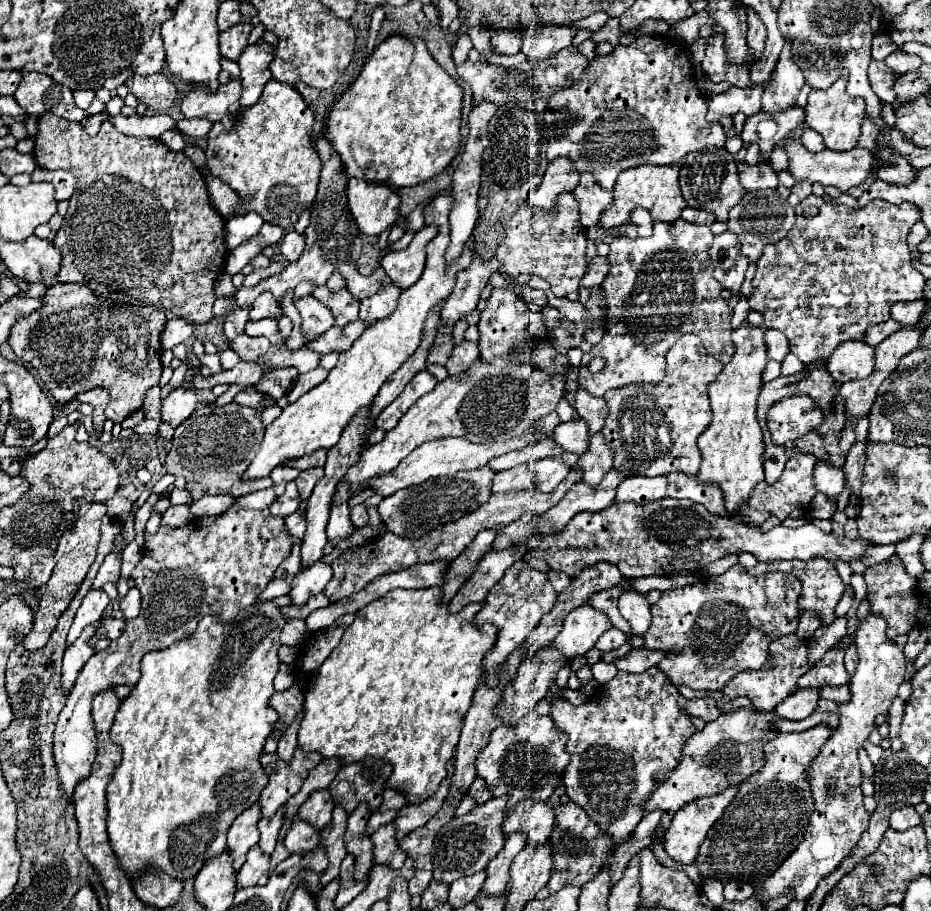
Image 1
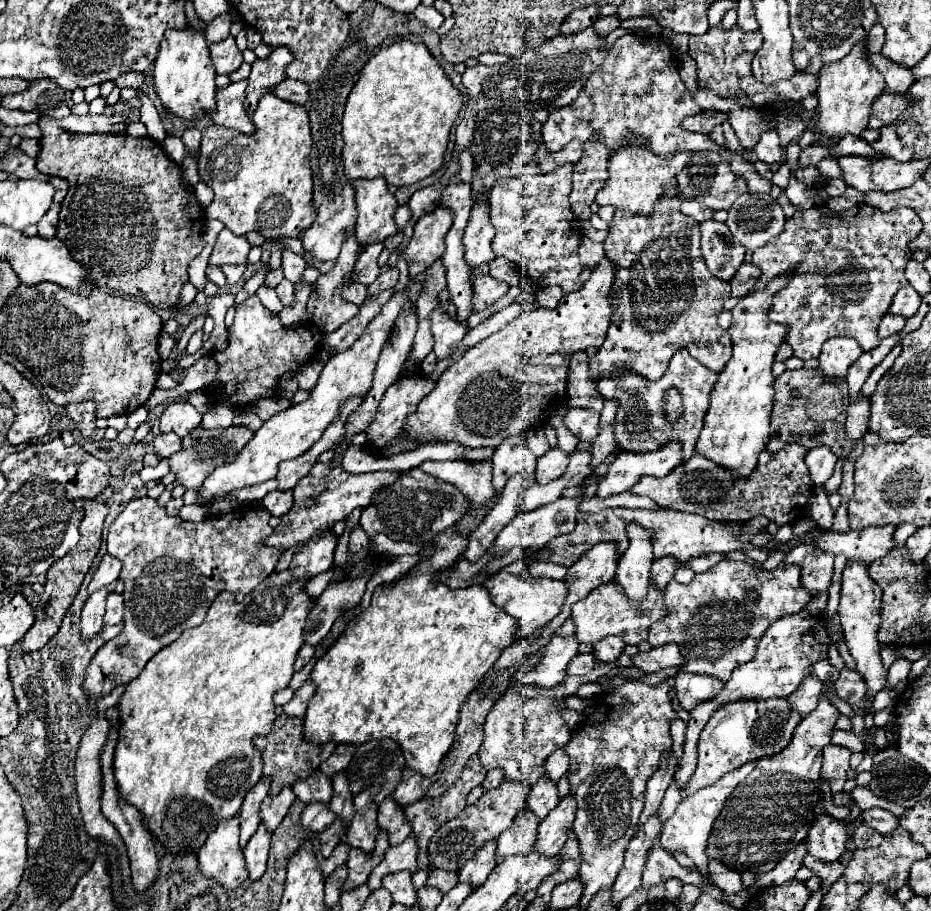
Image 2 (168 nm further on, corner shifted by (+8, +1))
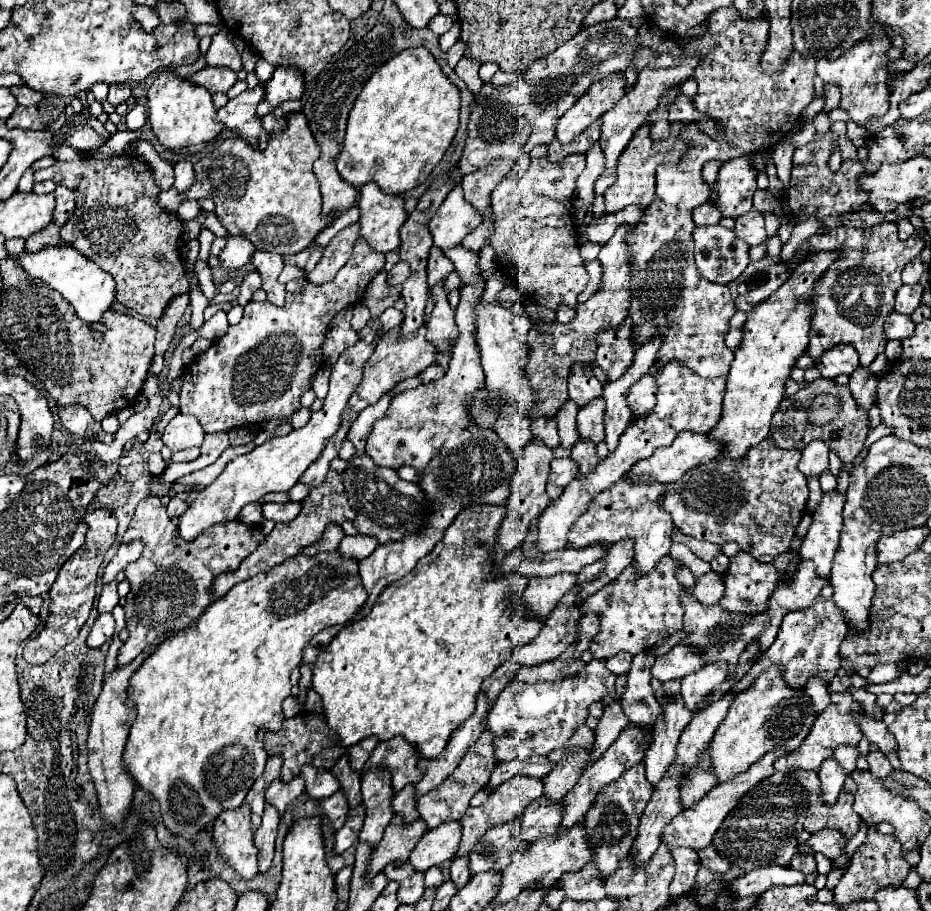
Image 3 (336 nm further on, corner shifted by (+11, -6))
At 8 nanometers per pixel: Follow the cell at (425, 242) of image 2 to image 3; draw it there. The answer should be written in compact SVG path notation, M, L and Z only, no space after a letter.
M454 187L440 209L430 219L428 227L434 237L434 245L440 249L456 247L464 235L472 233L482 223L480 213L464 199L462 187Z

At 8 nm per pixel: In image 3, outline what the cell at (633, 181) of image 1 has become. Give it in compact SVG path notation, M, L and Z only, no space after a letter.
M644 123L636 131L636 135L630 139L628 147L620 153L618 159L618 179L614 185L610 185L604 191L606 199L606 213L616 213L628 205L650 205L654 201L654 191L656 191L656 167L662 163L660 151L662 151L664 141L652 141L650 139L650 123Z

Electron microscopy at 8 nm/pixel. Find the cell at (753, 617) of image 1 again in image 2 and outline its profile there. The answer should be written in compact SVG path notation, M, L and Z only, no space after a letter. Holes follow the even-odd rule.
M721 560L707 572L695 574L691 584L671 580L663 592L667 616L657 620L647 642L663 646L675 642L683 652L685 664L681 670L713 676L727 682L733 668L753 660L763 632L779 618L797 614L809 600L799 584L799 566L759 570L745 562ZM749 590L757 590L757 600L749 598Z

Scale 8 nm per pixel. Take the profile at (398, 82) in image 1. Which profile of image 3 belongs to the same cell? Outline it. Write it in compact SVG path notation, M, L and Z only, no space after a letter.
M424 47L398 53L368 79L350 111L344 147L336 159L340 175L354 187L374 181L384 193L390 195L400 195L422 185L450 147L460 125L458 113L460 89L452 85L452 81L442 73L436 59L424 51Z

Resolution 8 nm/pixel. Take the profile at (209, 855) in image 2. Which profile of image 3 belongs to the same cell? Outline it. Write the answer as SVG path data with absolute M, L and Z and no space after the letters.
M244 803L238 809L222 811L214 821L214 843L230 867L244 879L254 879L258 875L258 851L254 847L250 815L250 805Z

